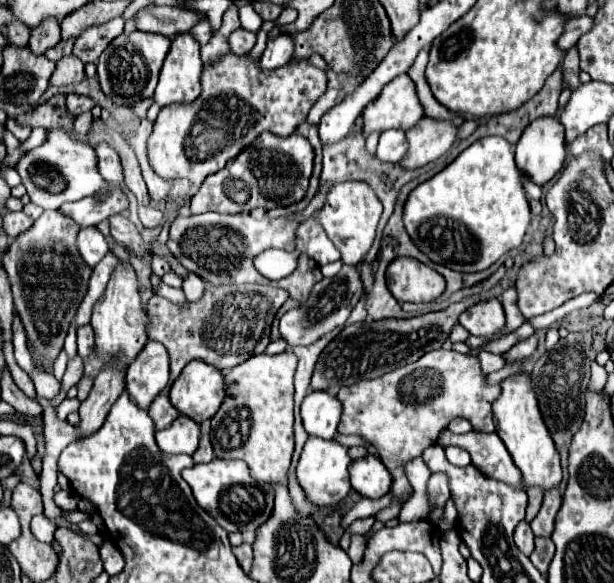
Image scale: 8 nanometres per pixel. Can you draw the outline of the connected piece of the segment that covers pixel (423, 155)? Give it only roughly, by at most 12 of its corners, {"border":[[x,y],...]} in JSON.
{"border":[[421,119],[407,131],[397,165],[411,171],[437,161],[457,127]]}

